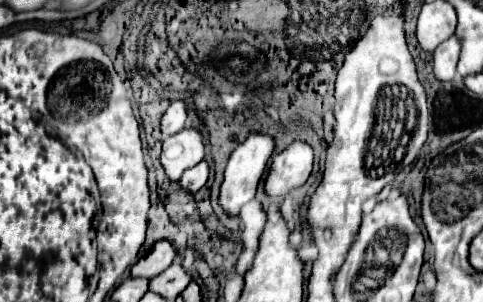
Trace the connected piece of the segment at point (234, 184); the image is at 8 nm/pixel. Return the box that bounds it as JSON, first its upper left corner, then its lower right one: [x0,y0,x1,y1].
[218,131,276,215]

